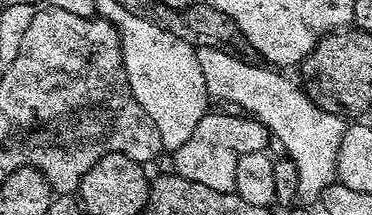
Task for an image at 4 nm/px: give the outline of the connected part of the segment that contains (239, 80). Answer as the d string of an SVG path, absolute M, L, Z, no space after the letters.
M212 47L198 49L198 58L211 98L215 102L231 101L239 105L234 107L243 114L259 121L286 148L285 156L296 163L298 197L321 198L323 191L338 181L338 152L347 122L338 113L329 113L311 101L297 84L294 86L285 77L285 72L249 65L241 56Z

